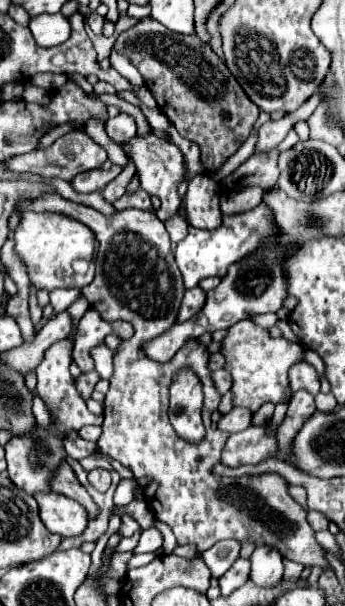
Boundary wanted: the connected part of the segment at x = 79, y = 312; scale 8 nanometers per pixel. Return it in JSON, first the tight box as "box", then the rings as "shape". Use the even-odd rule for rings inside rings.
{"box":[67,295,89,337],"shape":[[[83,295],[79,297],[79,301],[75,301],[75,303],[73,303],[73,305],[69,306],[69,308],[67,309],[68,313],[75,321],[73,322],[71,335],[69,335],[69,337],[73,337],[73,333],[76,333],[78,321],[81,319],[81,317],[84,315],[87,309],[89,309],[89,305],[87,305],[87,299],[85,299]]]}

